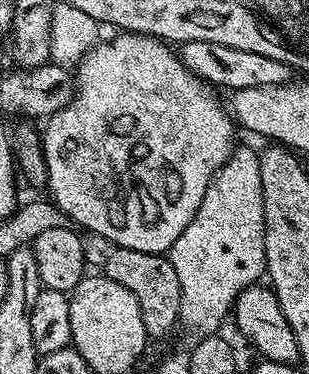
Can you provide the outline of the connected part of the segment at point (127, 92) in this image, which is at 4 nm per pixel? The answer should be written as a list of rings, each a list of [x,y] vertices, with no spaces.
[[[121,32],[114,40],[98,43],[81,57],[75,68],[75,84],[77,80],[77,97],[66,103],[48,117],[49,125],[43,128],[43,147],[45,149],[45,164],[47,175],[47,189],[51,200],[57,208],[74,225],[82,229],[90,228],[90,233],[109,239],[120,248],[143,250],[144,252],[168,253],[172,248],[175,238],[183,234],[187,222],[195,218],[195,210],[203,202],[203,194],[207,194],[207,186],[213,181],[217,172],[229,161],[235,149],[233,142],[233,128],[235,120],[232,115],[221,105],[221,100],[216,96],[214,89],[205,80],[192,72],[185,61],[176,51],[173,52],[166,41],[145,35],[142,32]]]

